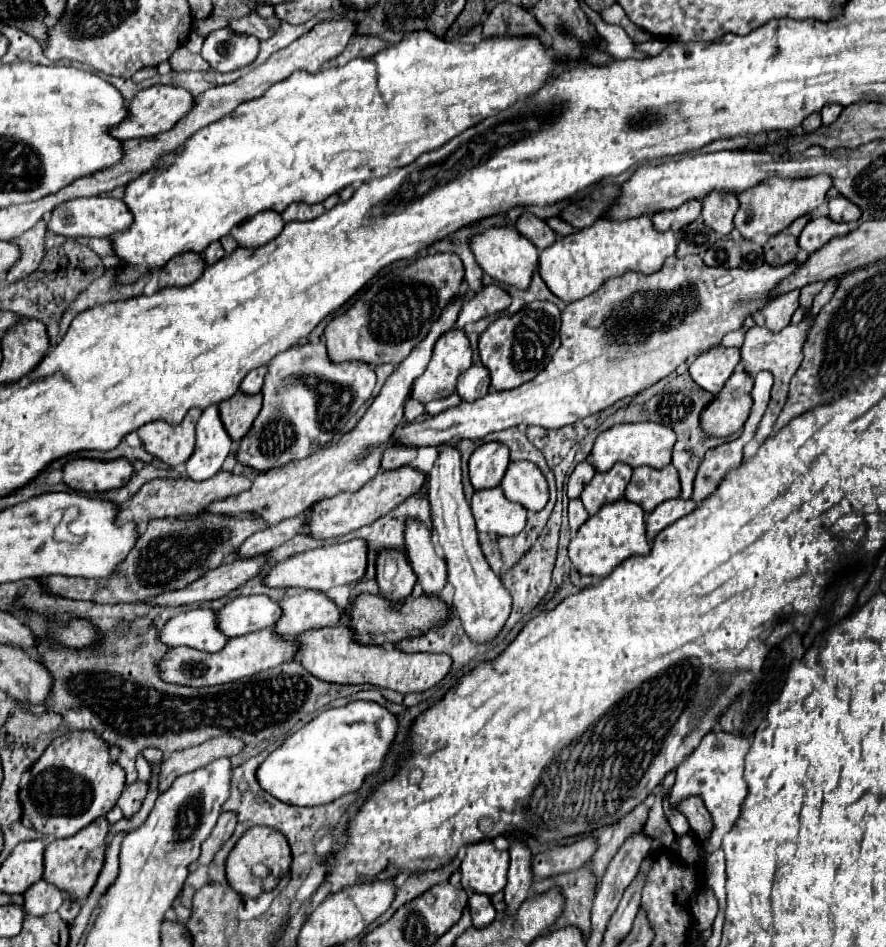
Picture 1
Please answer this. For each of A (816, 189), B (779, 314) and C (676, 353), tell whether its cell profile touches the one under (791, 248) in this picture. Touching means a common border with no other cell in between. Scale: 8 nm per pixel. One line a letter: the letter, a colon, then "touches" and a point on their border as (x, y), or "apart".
A: touches (776, 233)
B: apart
C: touches (782, 263)

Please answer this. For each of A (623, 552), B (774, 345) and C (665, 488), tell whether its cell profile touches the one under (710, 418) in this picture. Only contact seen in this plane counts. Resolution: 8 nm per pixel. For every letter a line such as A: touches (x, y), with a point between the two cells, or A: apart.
A: apart
B: touches (745, 371)
C: apart

